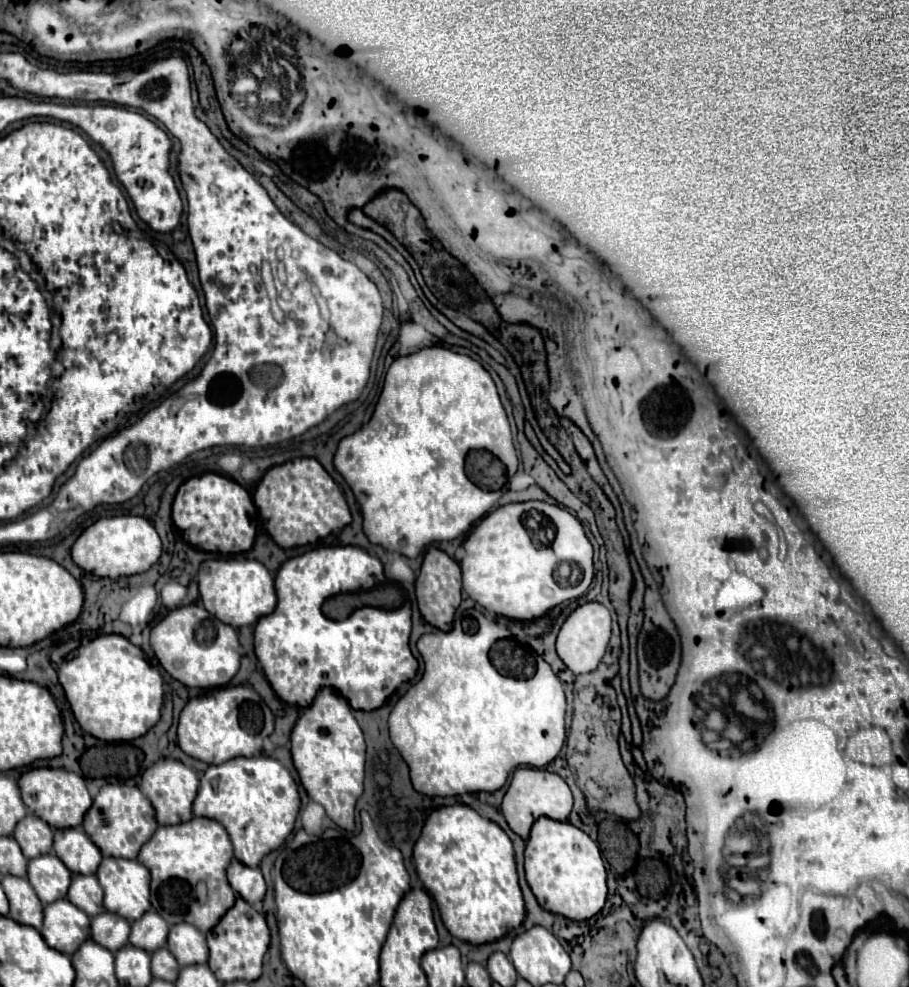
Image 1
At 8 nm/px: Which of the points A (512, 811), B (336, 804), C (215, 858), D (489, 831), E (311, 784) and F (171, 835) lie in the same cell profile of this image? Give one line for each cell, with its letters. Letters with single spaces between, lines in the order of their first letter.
A
B E
C F
D

